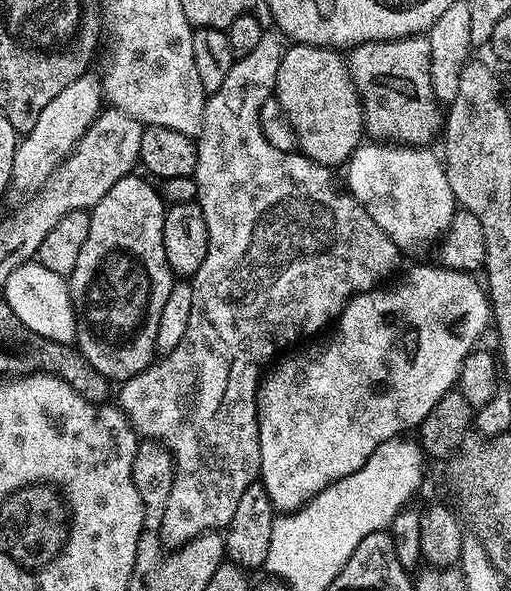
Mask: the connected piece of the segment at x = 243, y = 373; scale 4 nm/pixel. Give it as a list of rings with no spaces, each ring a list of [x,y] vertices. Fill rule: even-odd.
[[[267,31],[253,51],[232,60],[229,75],[225,75],[221,87],[206,98],[199,132],[193,137],[193,182],[199,192],[197,202],[204,215],[205,227],[208,228],[208,253],[200,269],[189,281],[193,287],[193,311],[189,311],[189,323],[181,335],[181,341],[150,365],[159,367],[159,361],[165,363],[165,359],[177,355],[177,347],[183,347],[185,363],[181,359],[181,367],[167,367],[169,379],[159,379],[159,389],[163,389],[161,385],[173,385],[173,391],[183,391],[183,387],[187,387],[187,363],[191,363],[195,351],[223,361],[235,361],[239,357],[239,365],[233,367],[237,371],[231,371],[231,381],[235,383],[231,383],[225,401],[217,401],[217,417],[221,419],[219,427],[223,427],[223,431],[217,429],[217,443],[223,443],[221,455],[233,451],[237,457],[235,461],[239,463],[233,463],[231,469],[223,469],[221,461],[183,463],[183,467],[189,467],[181,467],[170,478],[171,490],[167,493],[167,502],[159,517],[159,537],[171,551],[183,548],[203,533],[226,527],[233,519],[233,511],[237,511],[241,495],[245,495],[245,487],[256,484],[261,447],[255,395],[264,368],[263,349],[275,353],[302,337],[311,337],[323,328],[326,330],[351,298],[358,293],[368,293],[370,289],[386,282],[390,278],[387,276],[399,265],[401,250],[395,240],[383,233],[381,226],[367,214],[366,207],[360,201],[346,192],[335,193],[331,177],[327,174],[330,173],[328,166],[318,165],[297,151],[277,151],[277,147],[265,139],[259,112],[265,102],[272,100],[284,48],[284,38],[278,32]]]

